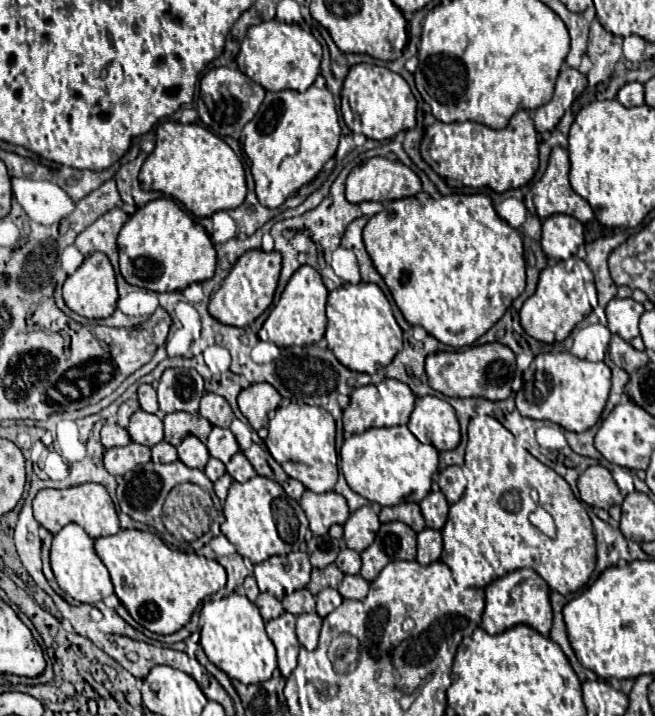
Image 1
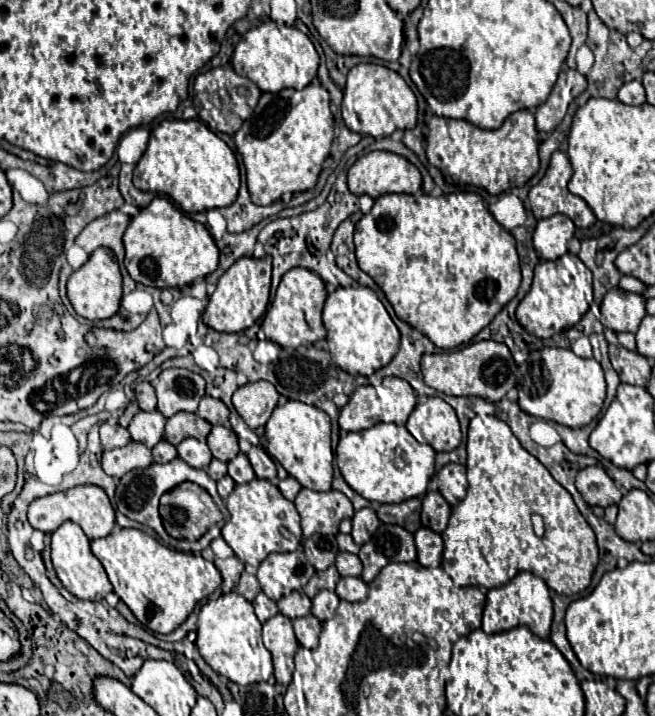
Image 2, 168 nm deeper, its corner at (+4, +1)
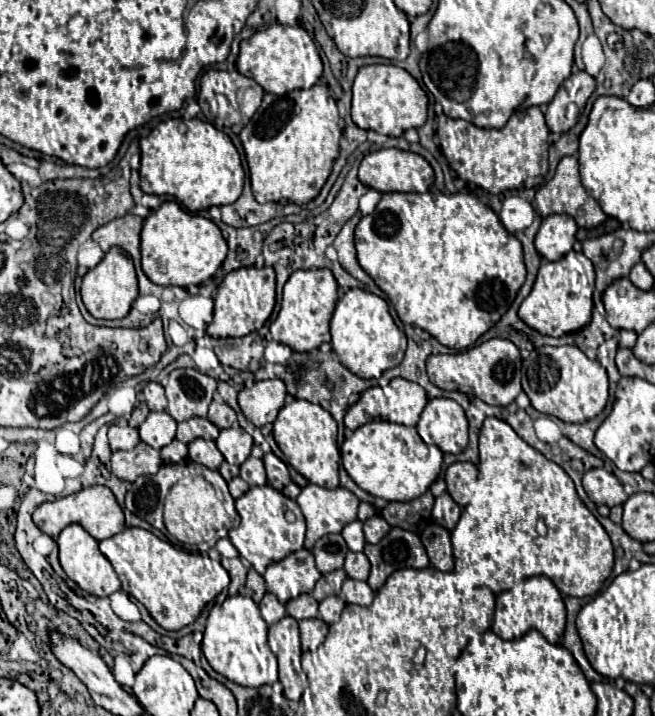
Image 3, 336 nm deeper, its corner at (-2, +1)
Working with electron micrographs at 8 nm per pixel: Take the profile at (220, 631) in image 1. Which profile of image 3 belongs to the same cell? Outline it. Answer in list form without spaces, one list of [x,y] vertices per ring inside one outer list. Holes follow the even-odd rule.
[[[234,595],[226,597],[224,603],[216,603],[210,609],[210,615],[206,619],[206,631],[203,632],[202,651],[216,673],[238,685],[272,685],[278,679],[278,661],[268,647],[266,635],[268,625],[260,615],[258,605],[250,597]]]

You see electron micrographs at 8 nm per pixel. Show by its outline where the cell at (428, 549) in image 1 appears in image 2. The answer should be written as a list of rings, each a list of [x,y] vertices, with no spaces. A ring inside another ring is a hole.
[[[422,527],[414,533],[416,549],[418,549],[418,563],[424,567],[440,567],[442,563],[442,537],[440,533]]]

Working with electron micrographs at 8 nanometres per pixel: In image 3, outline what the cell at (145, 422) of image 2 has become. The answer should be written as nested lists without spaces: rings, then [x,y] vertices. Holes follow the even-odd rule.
[[[152,411],[146,417],[146,421],[138,427],[138,431],[144,443],[148,443],[154,449],[162,449],[176,435],[176,421],[166,411],[160,411],[160,413]]]

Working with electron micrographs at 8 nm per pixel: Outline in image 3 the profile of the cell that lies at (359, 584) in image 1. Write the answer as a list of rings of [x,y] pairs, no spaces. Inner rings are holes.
[[[346,579],[342,585],[340,597],[346,603],[356,603],[356,605],[370,605],[374,599],[374,591],[366,581],[356,581],[356,579]]]

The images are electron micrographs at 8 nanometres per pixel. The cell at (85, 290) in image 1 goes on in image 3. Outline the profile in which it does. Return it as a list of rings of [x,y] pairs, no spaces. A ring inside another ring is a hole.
[[[112,247],[104,255],[104,259],[82,277],[80,297],[86,305],[86,309],[90,311],[90,315],[94,315],[96,319],[122,319],[122,317],[126,317],[134,299],[138,297],[138,279],[136,279],[134,263],[130,261],[130,257],[126,257],[126,253],[122,253],[122,249]]]

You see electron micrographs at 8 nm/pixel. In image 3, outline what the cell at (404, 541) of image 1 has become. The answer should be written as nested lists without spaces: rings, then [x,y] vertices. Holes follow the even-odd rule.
[[[390,529],[390,533],[380,543],[376,545],[368,543],[364,547],[364,555],[372,563],[368,585],[374,591],[380,589],[386,583],[388,575],[394,573],[396,569],[404,567],[422,569],[430,565],[418,535],[404,529]]]

